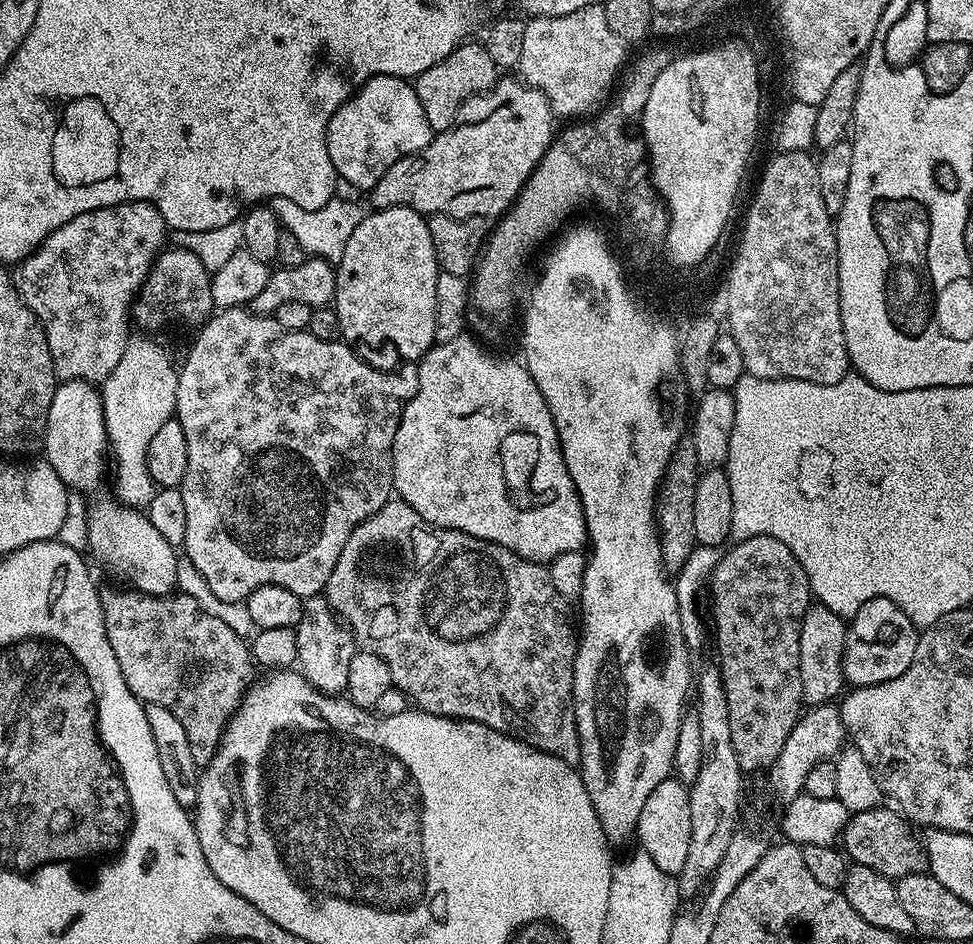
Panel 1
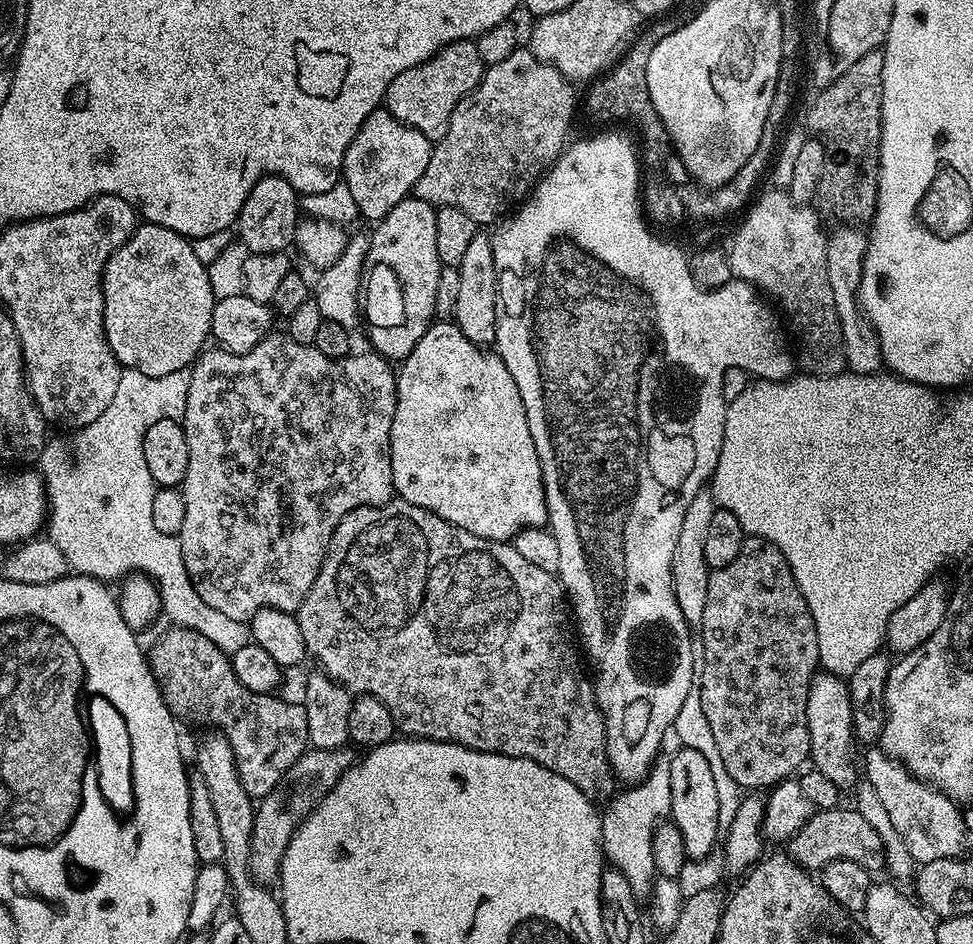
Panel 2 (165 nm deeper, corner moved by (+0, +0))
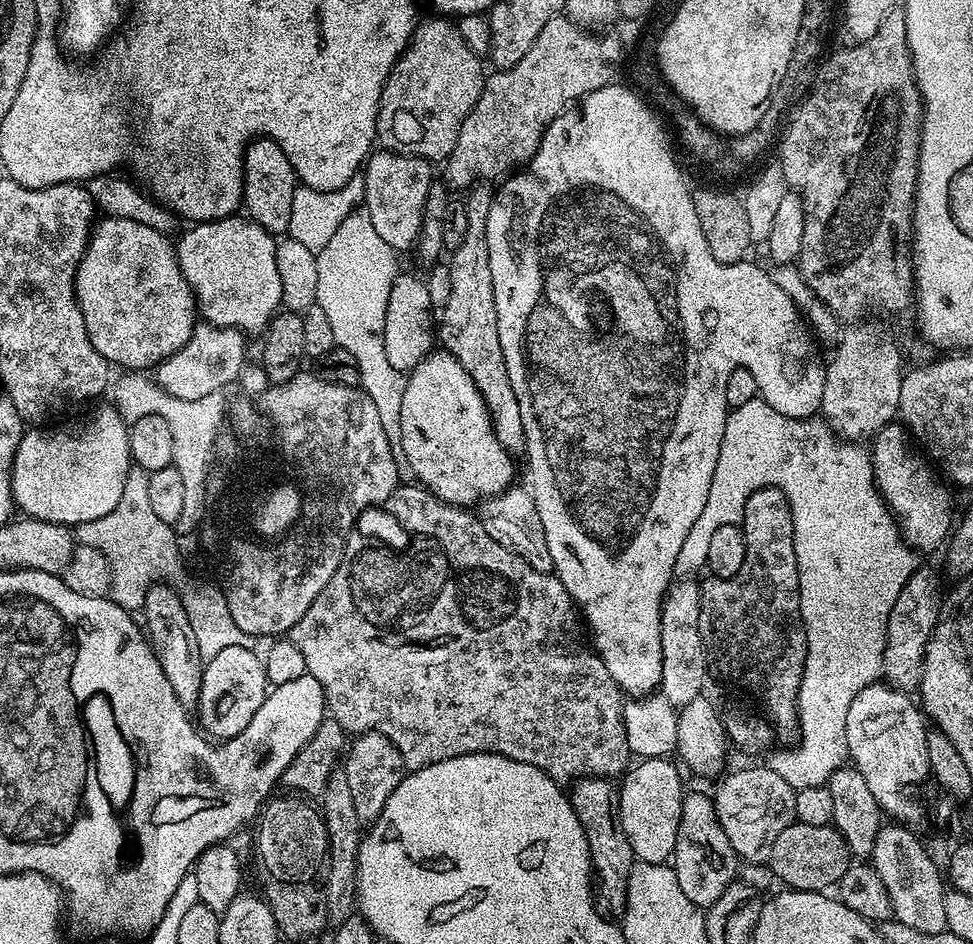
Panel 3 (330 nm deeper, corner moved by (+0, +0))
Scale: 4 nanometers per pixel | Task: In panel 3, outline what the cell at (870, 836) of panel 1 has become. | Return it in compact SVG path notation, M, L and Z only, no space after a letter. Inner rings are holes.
M792 823L774 838L774 846L768 855L767 866L781 885L798 892L824 892L840 883L854 857L849 852L842 834L832 824L806 826Z

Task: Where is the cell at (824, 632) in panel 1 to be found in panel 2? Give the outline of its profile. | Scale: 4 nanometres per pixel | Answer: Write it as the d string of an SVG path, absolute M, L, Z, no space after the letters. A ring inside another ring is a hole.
M817 671L810 682L810 694L806 702L806 722L810 730L810 760L815 771L826 774L834 786L841 790L855 789L858 768L852 765L854 745L854 696L848 693L849 681L832 672Z

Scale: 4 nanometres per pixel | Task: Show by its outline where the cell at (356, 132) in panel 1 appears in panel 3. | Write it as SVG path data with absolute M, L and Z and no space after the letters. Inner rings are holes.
M376 150L369 155L362 175L365 180L363 207L370 214L376 232L391 248L403 250L420 239L420 227L424 224L424 207L428 192L432 189L433 165L420 156L399 152Z

